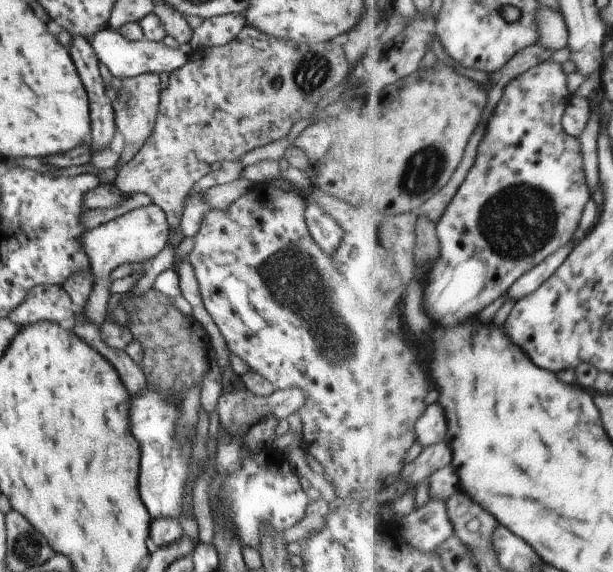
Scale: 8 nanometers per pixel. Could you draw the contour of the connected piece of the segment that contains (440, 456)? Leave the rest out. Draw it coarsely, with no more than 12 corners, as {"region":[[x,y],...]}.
{"region":[[447,442],[405,465],[403,482],[419,485],[453,462]]}

